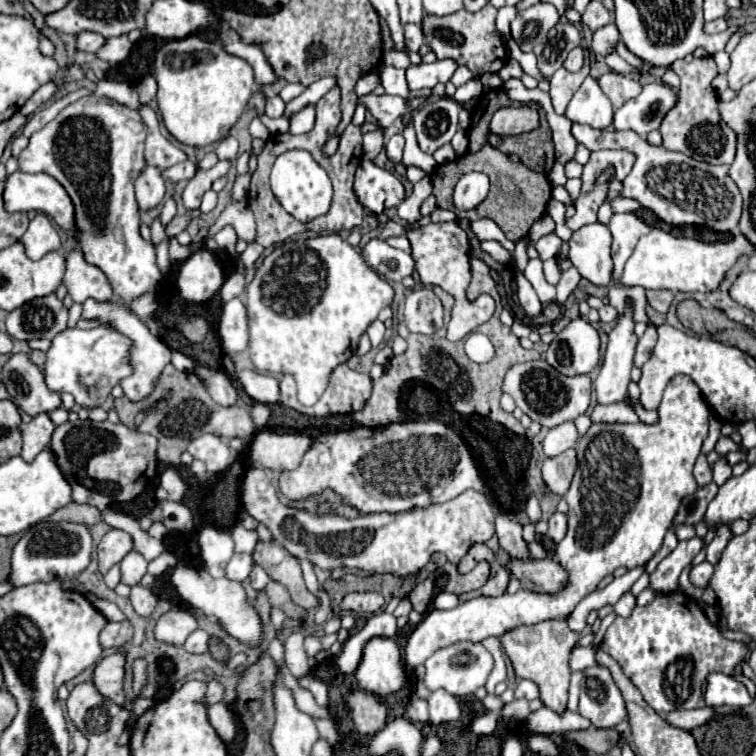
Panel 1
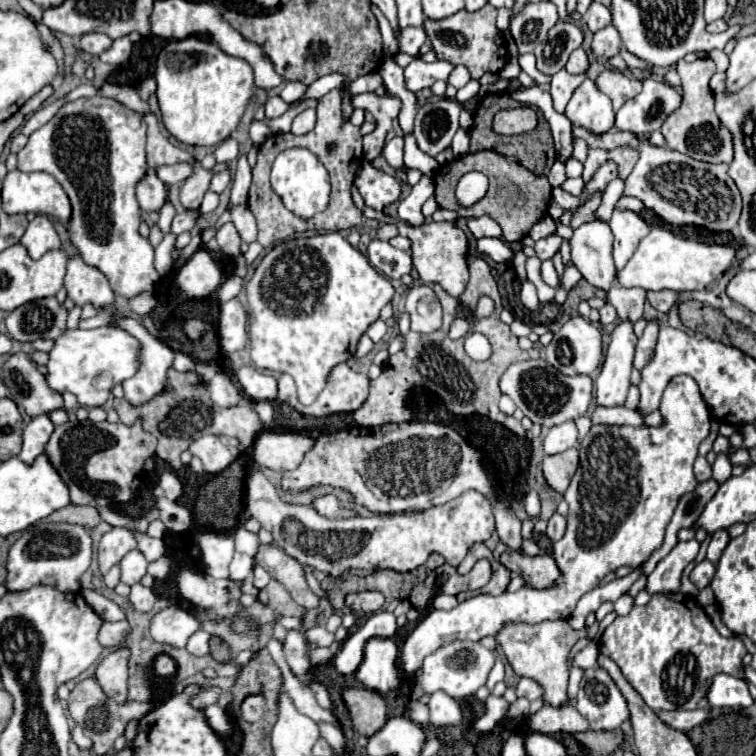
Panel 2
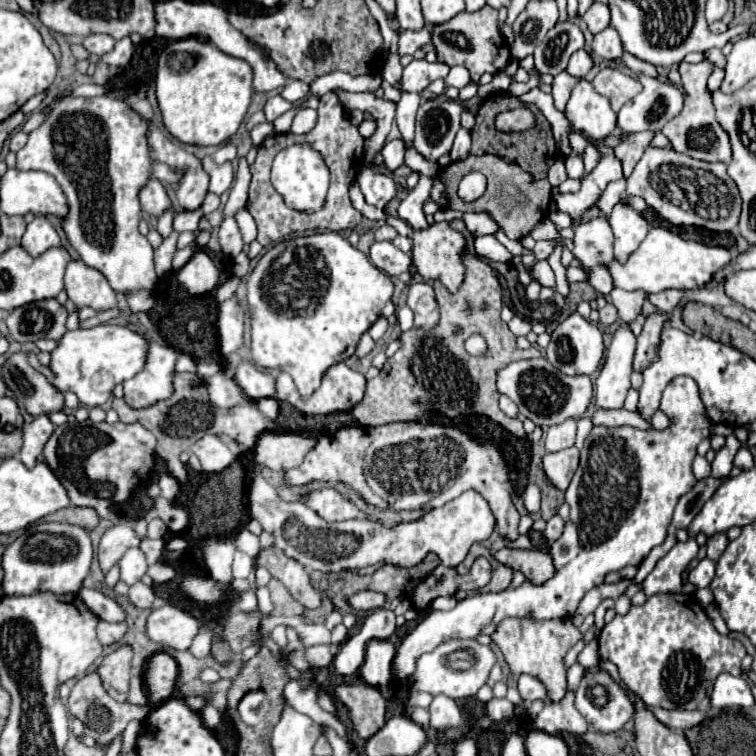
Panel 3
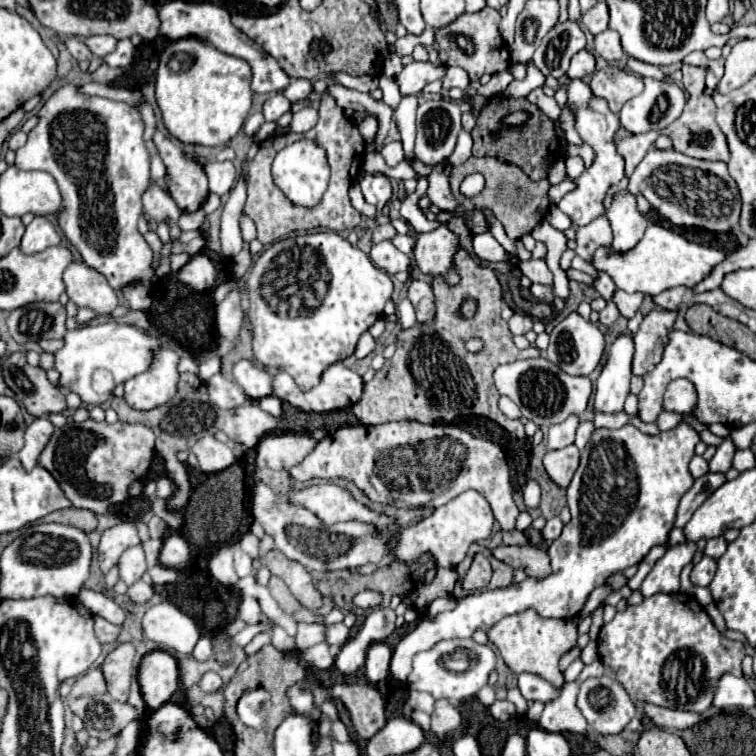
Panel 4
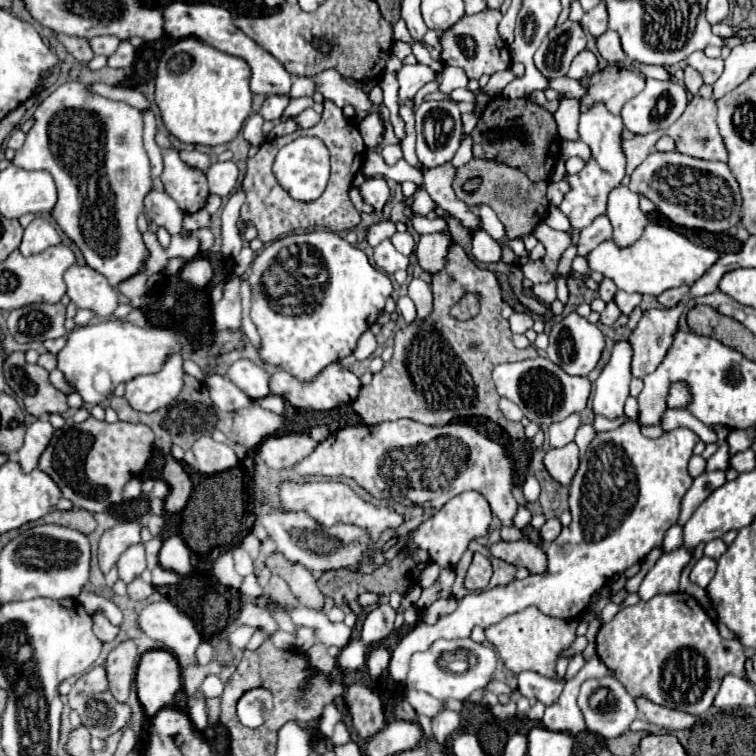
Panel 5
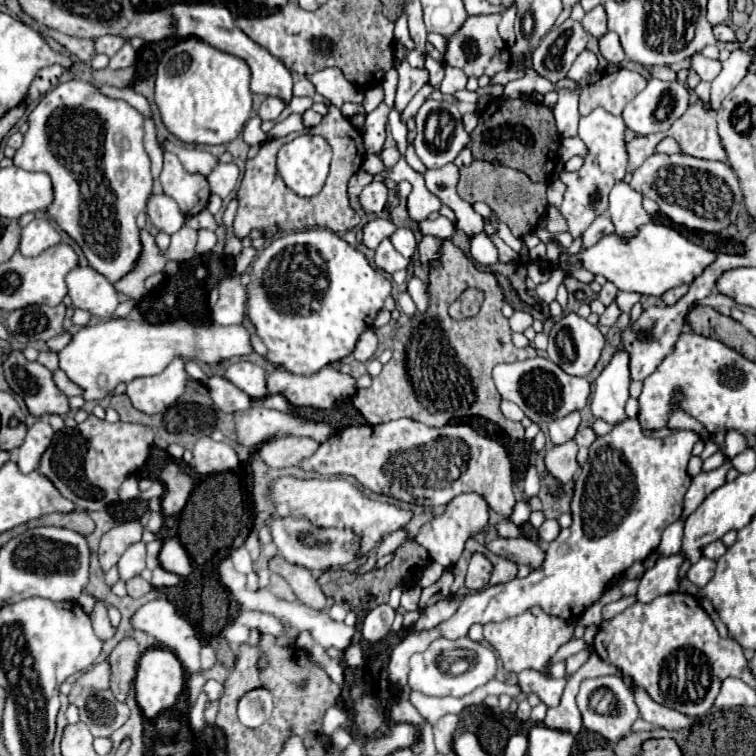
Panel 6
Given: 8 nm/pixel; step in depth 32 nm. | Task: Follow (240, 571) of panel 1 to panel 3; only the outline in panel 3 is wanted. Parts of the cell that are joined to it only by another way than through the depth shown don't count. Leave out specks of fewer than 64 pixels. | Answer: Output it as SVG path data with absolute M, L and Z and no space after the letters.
M236 552L234 556L234 564L232 564L232 572L234 572L234 578L248 578L250 572L252 572L254 564L252 564L252 558L242 554L242 552Z

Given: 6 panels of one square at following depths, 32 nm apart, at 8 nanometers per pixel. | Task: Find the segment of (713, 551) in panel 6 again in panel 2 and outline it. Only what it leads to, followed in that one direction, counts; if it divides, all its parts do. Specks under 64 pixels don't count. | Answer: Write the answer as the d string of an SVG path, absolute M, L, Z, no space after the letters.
M718 530L716 534L712 534L712 540L710 540L710 546L708 546L708 554L706 554L712 564L716 564L720 560L720 554L726 548L728 540L730 540L728 530Z

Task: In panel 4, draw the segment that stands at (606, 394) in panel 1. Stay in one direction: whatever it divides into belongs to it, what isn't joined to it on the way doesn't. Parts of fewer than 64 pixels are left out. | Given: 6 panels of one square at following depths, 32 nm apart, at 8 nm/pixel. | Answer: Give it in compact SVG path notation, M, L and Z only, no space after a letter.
M622 332L616 336L608 362L604 364L594 390L594 408L600 412L620 412L624 400L630 392L630 376L632 376L632 356L634 342L630 332Z

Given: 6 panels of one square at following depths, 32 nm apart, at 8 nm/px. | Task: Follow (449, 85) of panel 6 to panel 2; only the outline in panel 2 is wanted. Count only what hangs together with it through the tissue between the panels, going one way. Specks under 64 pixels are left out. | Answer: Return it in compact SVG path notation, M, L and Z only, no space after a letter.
M458 66L454 72L452 72L452 76L450 76L450 84L452 86L456 86L456 88L462 88L466 82L470 80L470 74L468 74L468 68L462 68L462 66Z

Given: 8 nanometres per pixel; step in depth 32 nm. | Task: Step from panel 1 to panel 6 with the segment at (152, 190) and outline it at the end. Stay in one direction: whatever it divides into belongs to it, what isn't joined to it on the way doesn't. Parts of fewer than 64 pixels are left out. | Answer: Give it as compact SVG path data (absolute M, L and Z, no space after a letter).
M152 194L148 198L146 214L158 230L164 230L168 234L178 232L184 224L184 214L180 214L180 208L176 206L176 202L172 202L172 198L164 194Z

